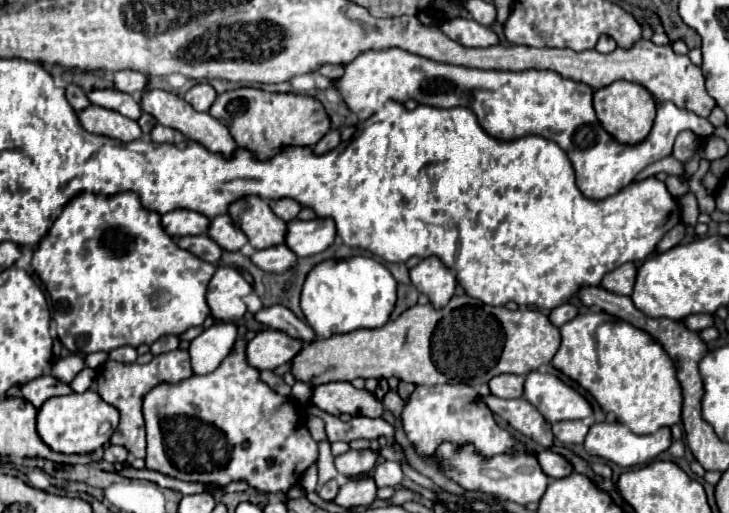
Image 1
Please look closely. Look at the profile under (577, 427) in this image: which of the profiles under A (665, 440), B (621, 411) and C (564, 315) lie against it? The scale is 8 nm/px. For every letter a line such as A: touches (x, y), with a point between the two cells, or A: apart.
A: touches (587, 433)
B: apart
C: apart

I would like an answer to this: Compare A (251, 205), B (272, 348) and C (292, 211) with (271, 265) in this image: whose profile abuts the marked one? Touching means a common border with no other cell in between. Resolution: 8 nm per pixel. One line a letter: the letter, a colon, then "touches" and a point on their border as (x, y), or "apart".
A: touches (267, 247)
B: apart
C: apart

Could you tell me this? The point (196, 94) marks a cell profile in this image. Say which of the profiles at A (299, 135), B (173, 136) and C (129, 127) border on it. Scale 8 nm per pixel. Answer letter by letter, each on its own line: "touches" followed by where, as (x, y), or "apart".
A: touches (213, 102)
B: apart
C: apart

